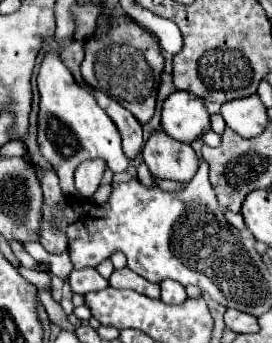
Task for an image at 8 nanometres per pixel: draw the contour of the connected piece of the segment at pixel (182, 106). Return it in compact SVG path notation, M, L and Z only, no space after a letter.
M174 91L162 107L162 131L176 141L192 143L210 131L210 113L204 101L186 91Z

